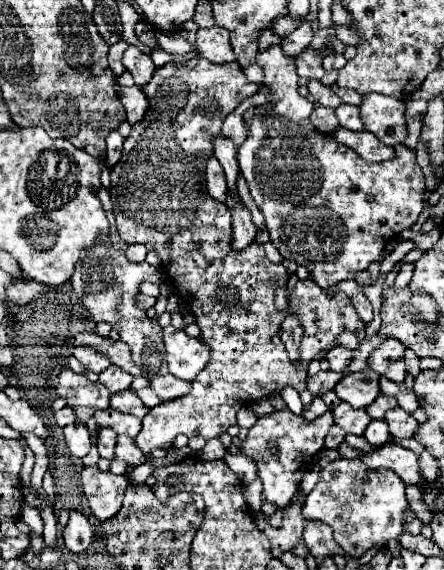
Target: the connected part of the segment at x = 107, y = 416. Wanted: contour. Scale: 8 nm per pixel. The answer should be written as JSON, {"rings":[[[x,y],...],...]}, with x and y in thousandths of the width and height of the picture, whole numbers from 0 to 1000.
{"rings":[[[236,718],[236,721],[218,721],[209,728],[209,735],[218,739],[223,753],[245,749],[255,753],[264,763],[286,763],[295,770],[309,767],[309,760],[318,756],[318,735],[300,732],[300,728],[282,728],[282,725],[264,725],[255,718]]]}

